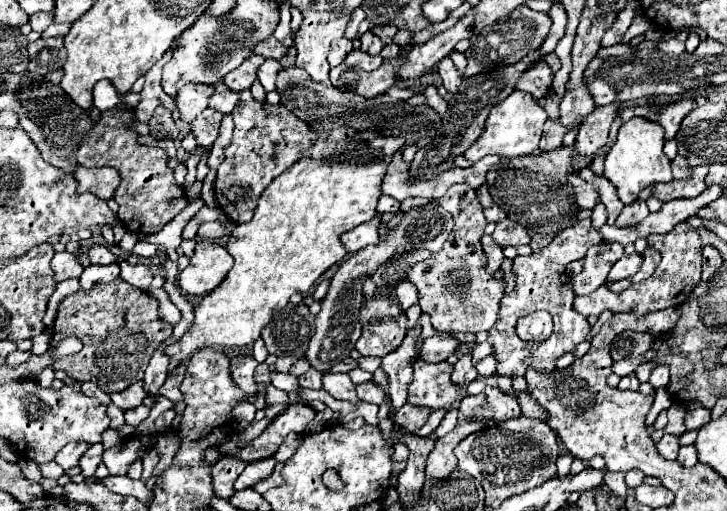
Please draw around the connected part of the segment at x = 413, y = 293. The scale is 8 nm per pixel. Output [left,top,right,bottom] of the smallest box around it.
[397,281,419,311]

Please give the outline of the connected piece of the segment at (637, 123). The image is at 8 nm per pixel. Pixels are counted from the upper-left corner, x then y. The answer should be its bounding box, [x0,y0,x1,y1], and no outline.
[605,117,673,203]

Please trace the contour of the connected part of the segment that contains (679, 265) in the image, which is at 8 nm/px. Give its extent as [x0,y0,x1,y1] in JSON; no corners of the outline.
[575,221,701,317]

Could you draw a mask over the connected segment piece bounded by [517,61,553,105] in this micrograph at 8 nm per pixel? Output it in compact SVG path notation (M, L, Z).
M543 61L541 65L533 65L533 69L529 69L529 73L523 73L521 79L517 81L517 89L527 91L533 95L533 99L541 103L541 99L545 99L549 95L549 87L553 81L553 71L549 69L549 65Z

